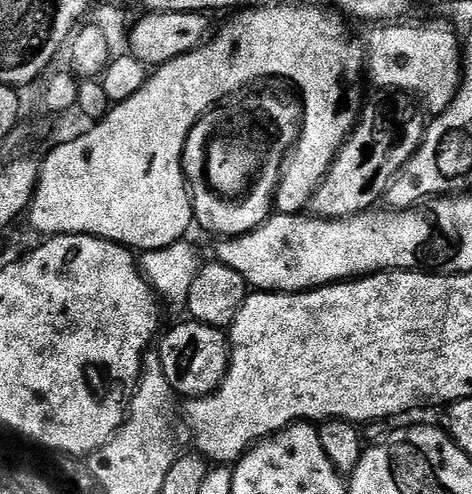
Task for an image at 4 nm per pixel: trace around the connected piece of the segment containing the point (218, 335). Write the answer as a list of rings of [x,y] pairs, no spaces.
[[[189,319],[188,324],[176,324],[168,333],[163,333],[158,344],[162,370],[170,382],[173,393],[184,398],[210,396],[220,387],[228,373],[230,340],[221,329],[211,328]]]

